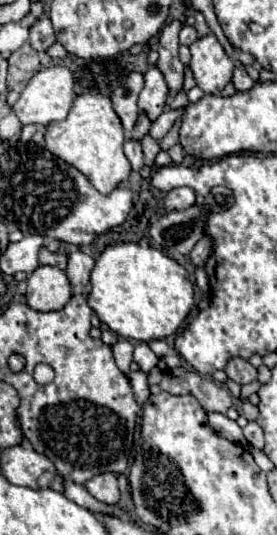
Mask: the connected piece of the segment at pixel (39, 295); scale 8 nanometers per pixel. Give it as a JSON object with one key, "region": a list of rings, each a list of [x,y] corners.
{"region":[[[41,265],[29,275],[25,297],[35,311],[59,311],[73,297],[73,287],[63,269]]]}

